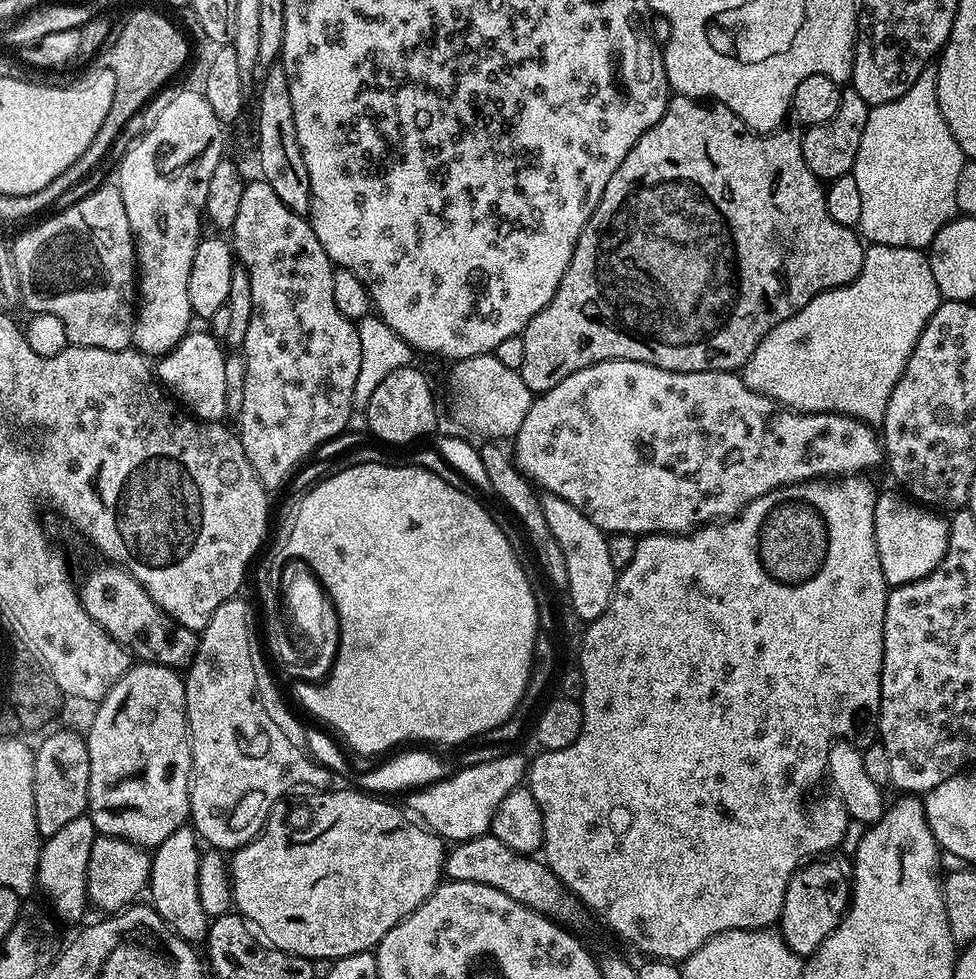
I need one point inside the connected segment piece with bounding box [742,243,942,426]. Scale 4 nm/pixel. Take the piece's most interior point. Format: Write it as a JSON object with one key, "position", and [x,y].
{"position":[844,351]}

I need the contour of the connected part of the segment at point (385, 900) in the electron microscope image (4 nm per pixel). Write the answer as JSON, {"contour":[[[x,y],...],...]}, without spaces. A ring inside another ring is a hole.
{"contour":[[[340,788],[337,792],[332,792],[333,790],[312,790],[307,794],[297,795],[300,796],[297,800],[279,800],[272,808],[260,835],[255,836],[251,842],[243,844],[241,848],[237,848],[231,853],[232,904],[235,911],[243,916],[249,924],[253,925],[255,931],[271,947],[280,948],[291,956],[304,956],[310,961],[318,958],[330,958],[338,961],[344,956],[356,955],[359,952],[375,949],[381,938],[400,920],[405,920],[418,906],[422,906],[422,902],[426,902],[426,898],[430,898],[430,894],[434,894],[434,890],[442,882],[444,857],[446,855],[445,841],[435,832],[429,832],[423,824],[409,818],[403,811],[400,813],[394,805],[387,804],[384,801],[387,799],[353,788]]]}

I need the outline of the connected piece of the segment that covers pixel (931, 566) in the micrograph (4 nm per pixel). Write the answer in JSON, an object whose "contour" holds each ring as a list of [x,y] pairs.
{"contour":[[[881,491],[874,506],[874,534],[878,558],[889,586],[909,584],[926,578],[926,574],[933,572],[938,562],[942,562],[948,549],[948,520],[940,517],[943,515],[939,511],[896,492]]]}

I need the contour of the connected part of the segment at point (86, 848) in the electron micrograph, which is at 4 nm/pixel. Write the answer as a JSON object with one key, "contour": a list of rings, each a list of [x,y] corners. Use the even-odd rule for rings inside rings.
{"contour":[[[87,814],[74,818],[68,825],[62,826],[56,834],[47,837],[41,843],[37,875],[37,885],[46,894],[54,910],[61,920],[78,921],[88,910],[88,887],[86,886],[86,870],[89,868],[90,849],[97,838],[97,830],[93,820]]]}

